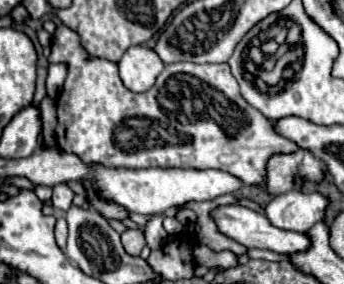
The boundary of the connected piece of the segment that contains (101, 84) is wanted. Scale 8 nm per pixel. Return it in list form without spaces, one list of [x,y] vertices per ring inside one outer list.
[[[57,25],[49,61],[67,65],[67,79],[57,99],[57,145],[75,153],[87,165],[219,169],[239,177],[245,185],[261,185],[267,159],[273,153],[295,149],[295,143],[273,131],[267,117],[243,101],[239,83],[227,63],[169,63],[151,89],[133,93],[119,79],[117,65],[101,57],[89,57],[81,37],[67,25]]]

